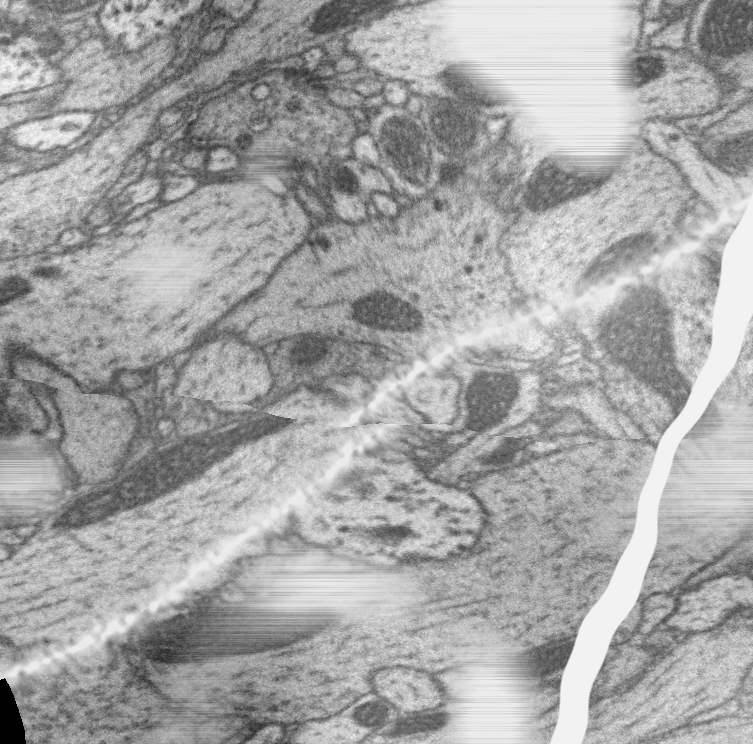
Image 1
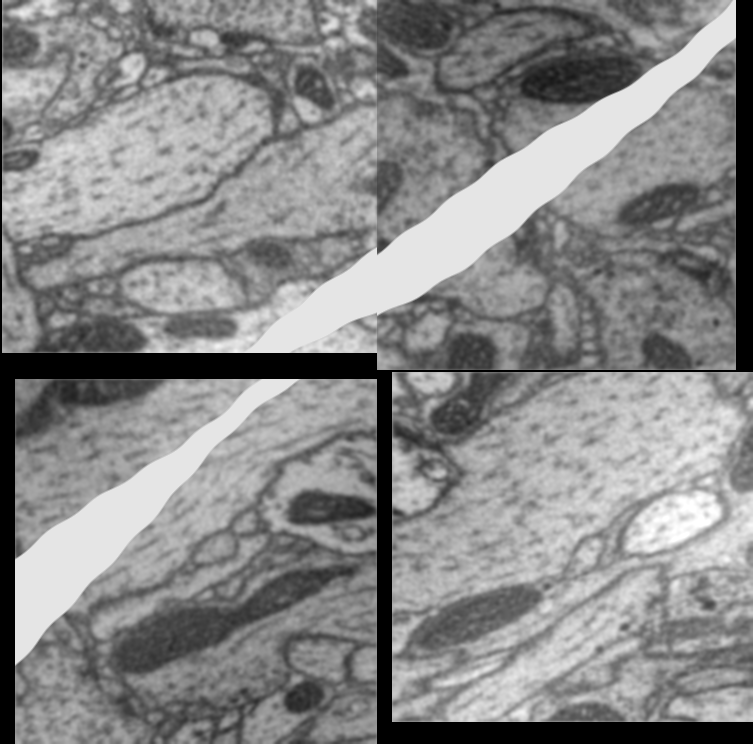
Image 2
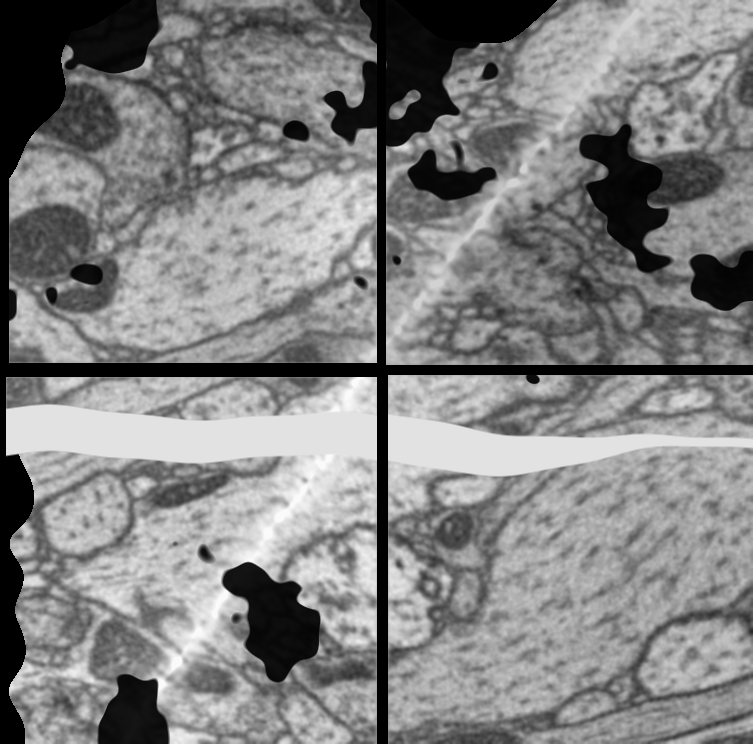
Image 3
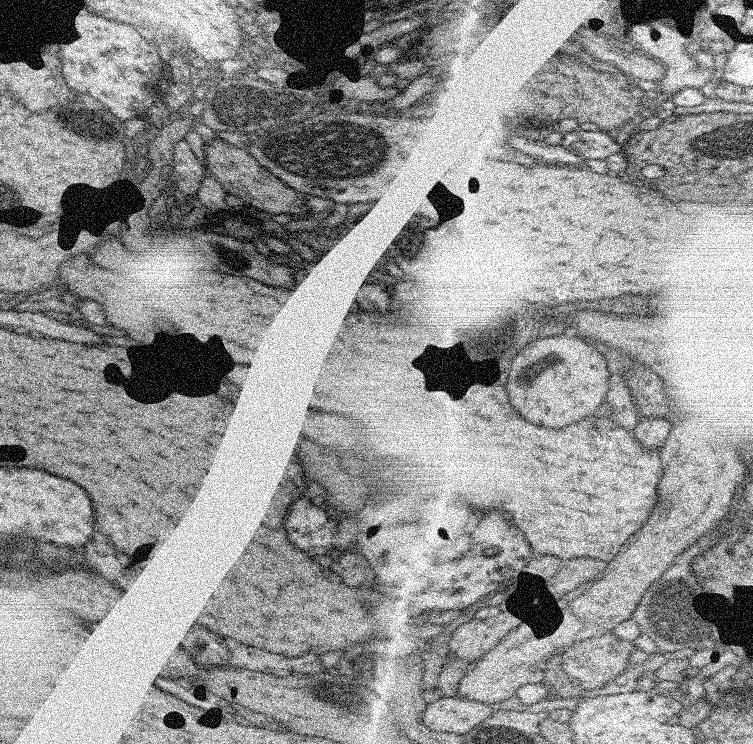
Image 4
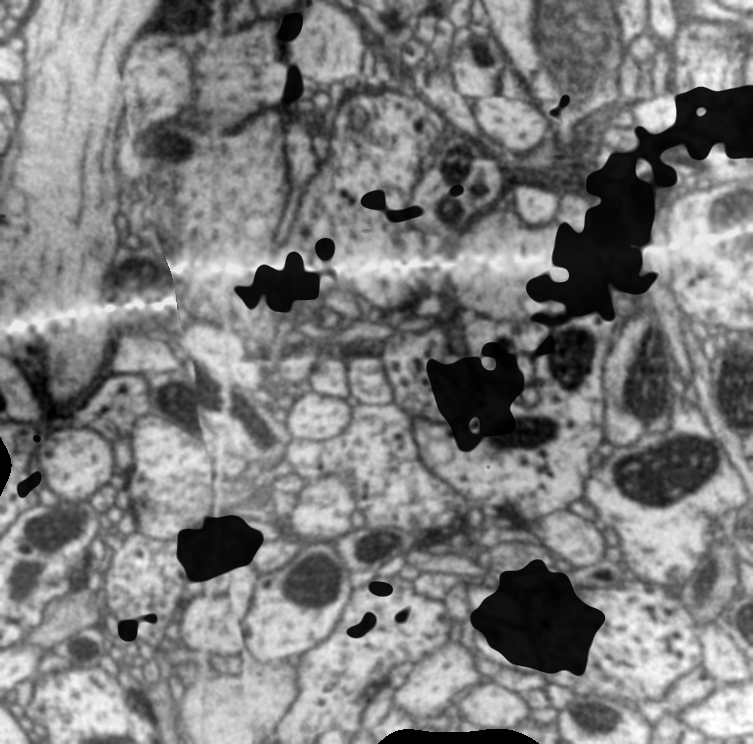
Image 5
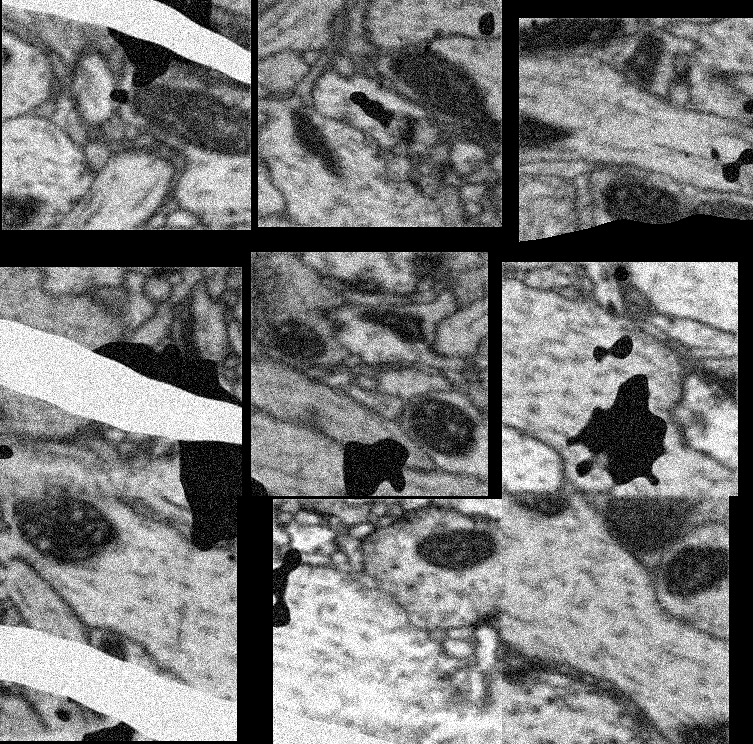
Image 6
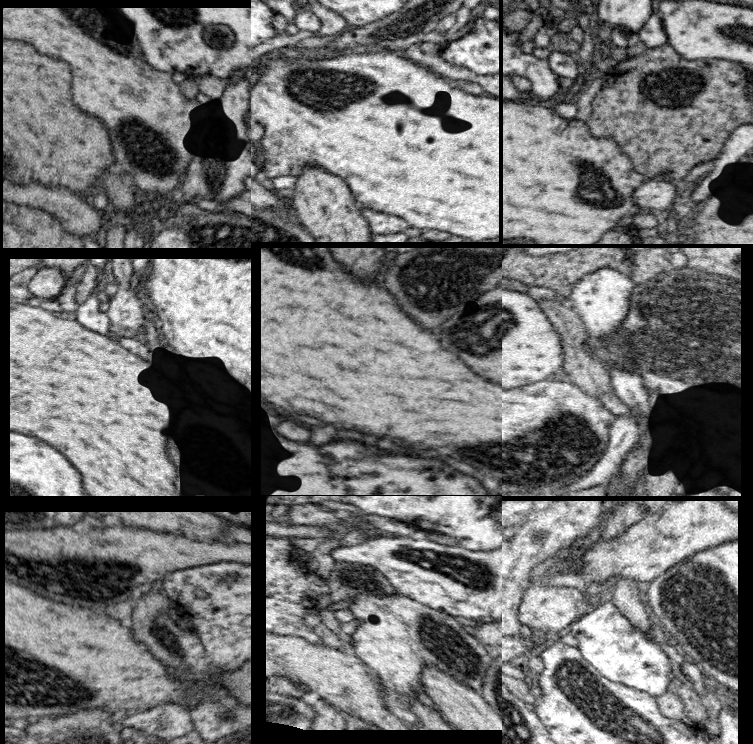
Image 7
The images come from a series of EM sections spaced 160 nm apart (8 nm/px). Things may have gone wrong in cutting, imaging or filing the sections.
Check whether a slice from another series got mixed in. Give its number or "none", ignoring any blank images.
5

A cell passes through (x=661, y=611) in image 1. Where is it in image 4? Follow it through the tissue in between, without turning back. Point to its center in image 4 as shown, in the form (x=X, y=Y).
(x=205, y=648)

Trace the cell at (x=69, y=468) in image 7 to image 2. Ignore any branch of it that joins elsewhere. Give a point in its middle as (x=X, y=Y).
(x=672, y=520)

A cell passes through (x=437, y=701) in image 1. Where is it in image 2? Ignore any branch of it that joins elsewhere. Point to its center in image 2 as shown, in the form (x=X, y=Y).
(x=325, y=660)

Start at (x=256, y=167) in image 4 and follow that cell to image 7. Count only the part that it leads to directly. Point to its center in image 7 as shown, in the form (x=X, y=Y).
(x=323, y=206)

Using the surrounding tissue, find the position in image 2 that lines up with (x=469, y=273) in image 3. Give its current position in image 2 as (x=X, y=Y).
(x=395, y=191)

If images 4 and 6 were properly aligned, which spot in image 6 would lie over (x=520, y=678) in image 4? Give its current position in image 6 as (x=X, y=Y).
(x=453, y=357)

